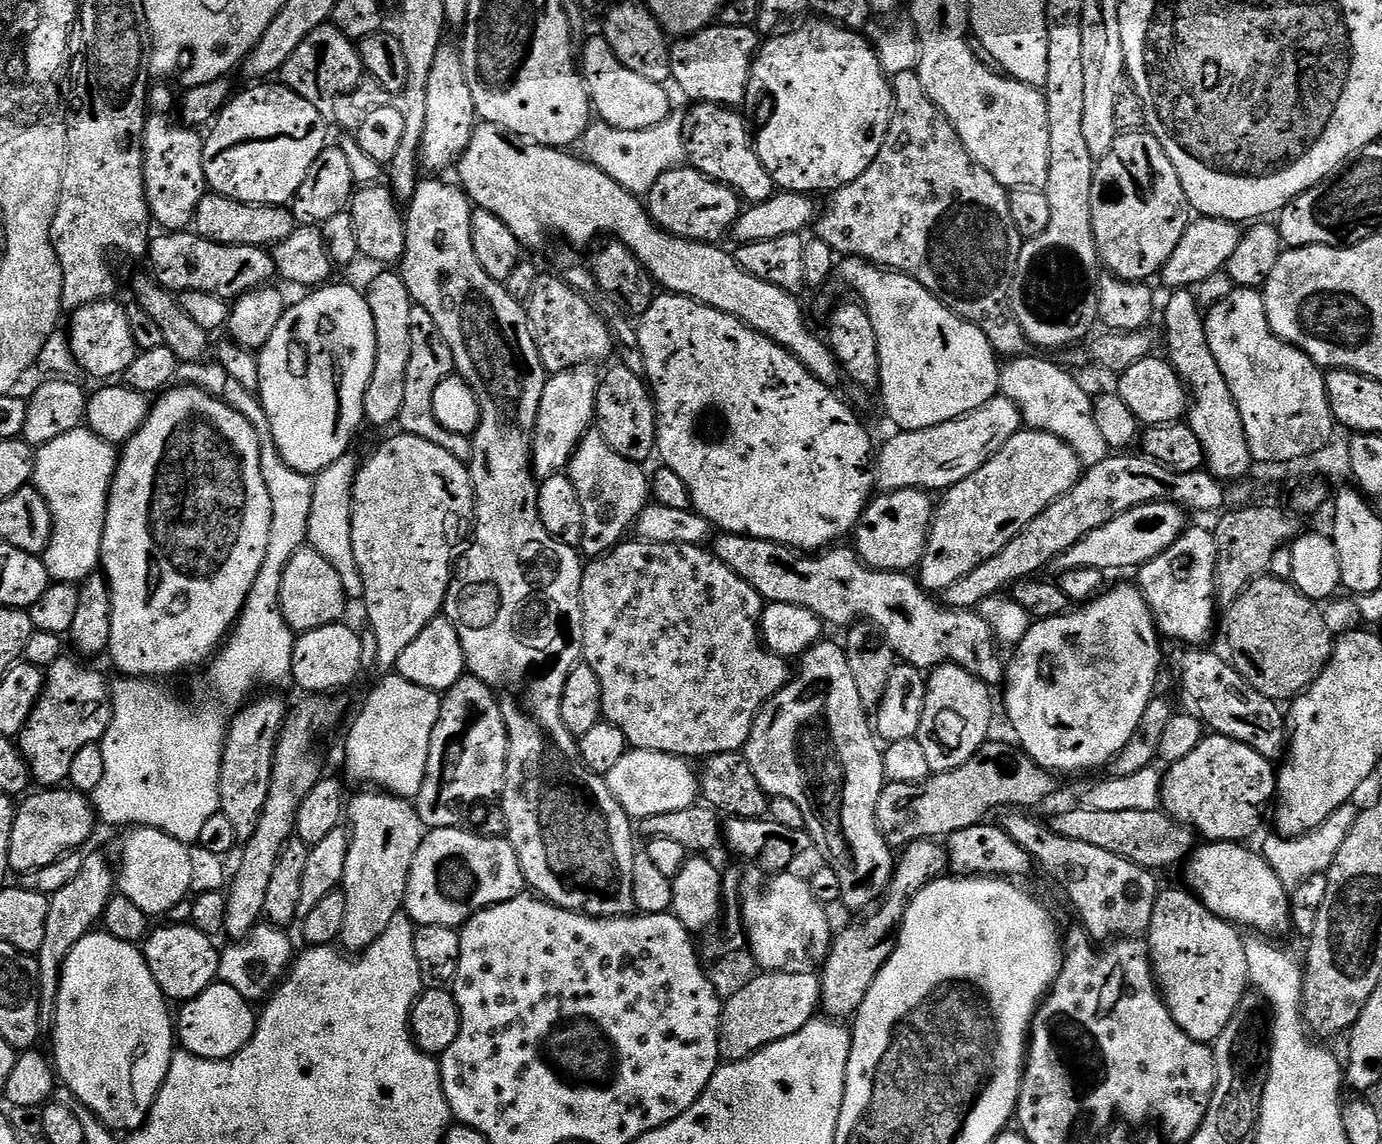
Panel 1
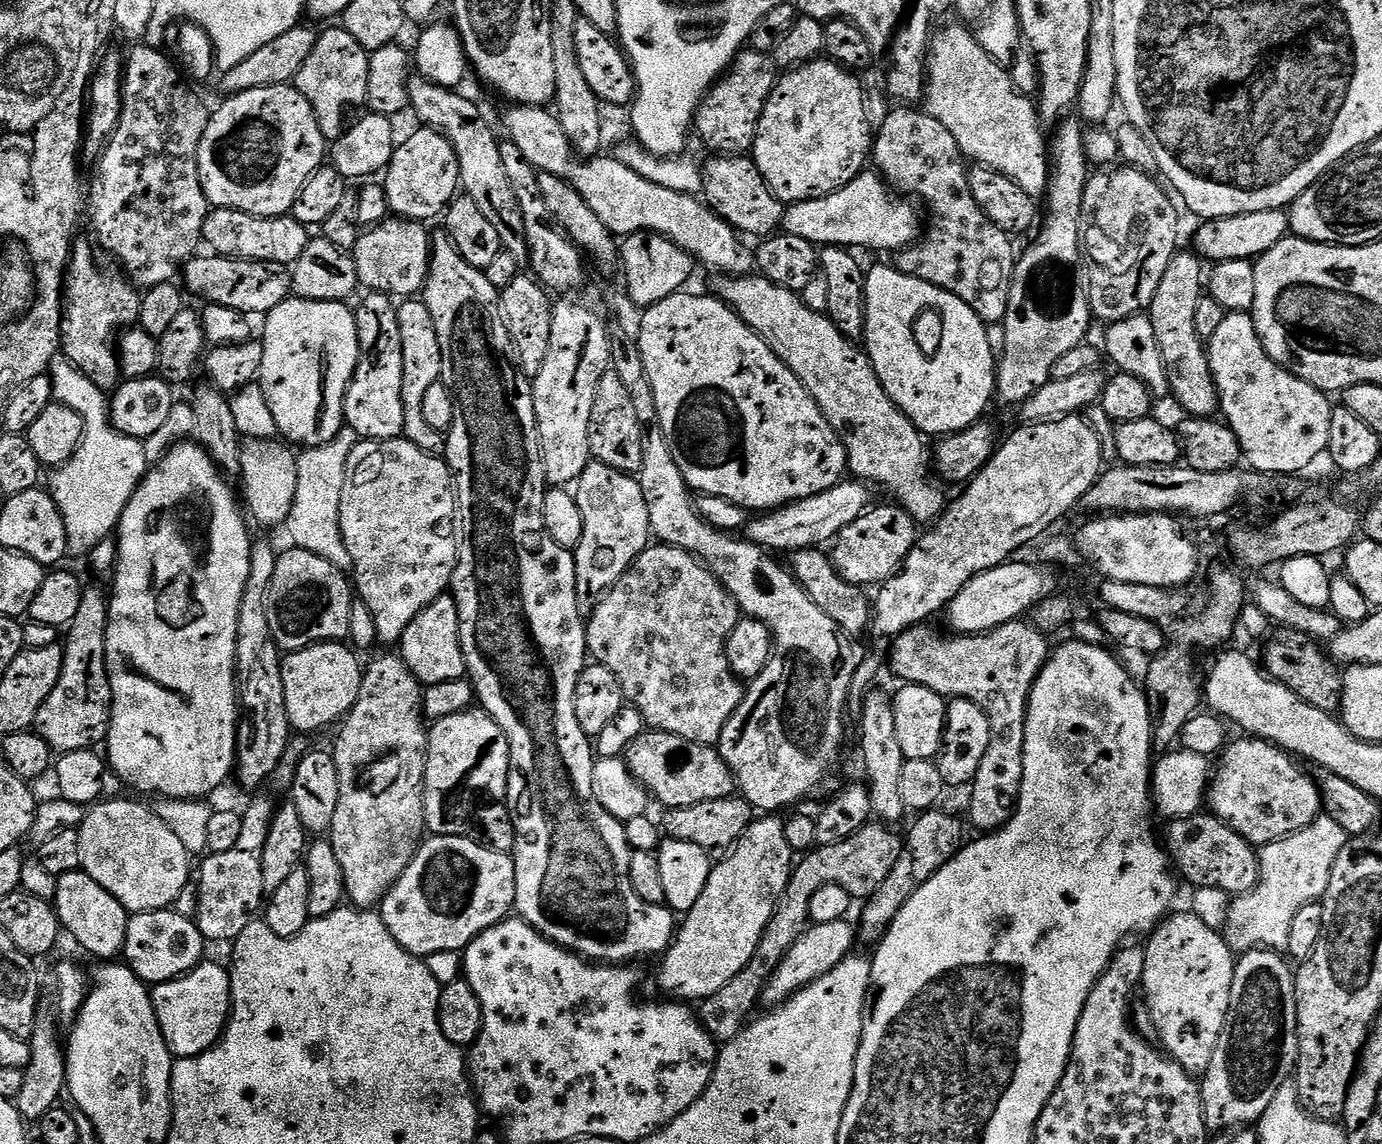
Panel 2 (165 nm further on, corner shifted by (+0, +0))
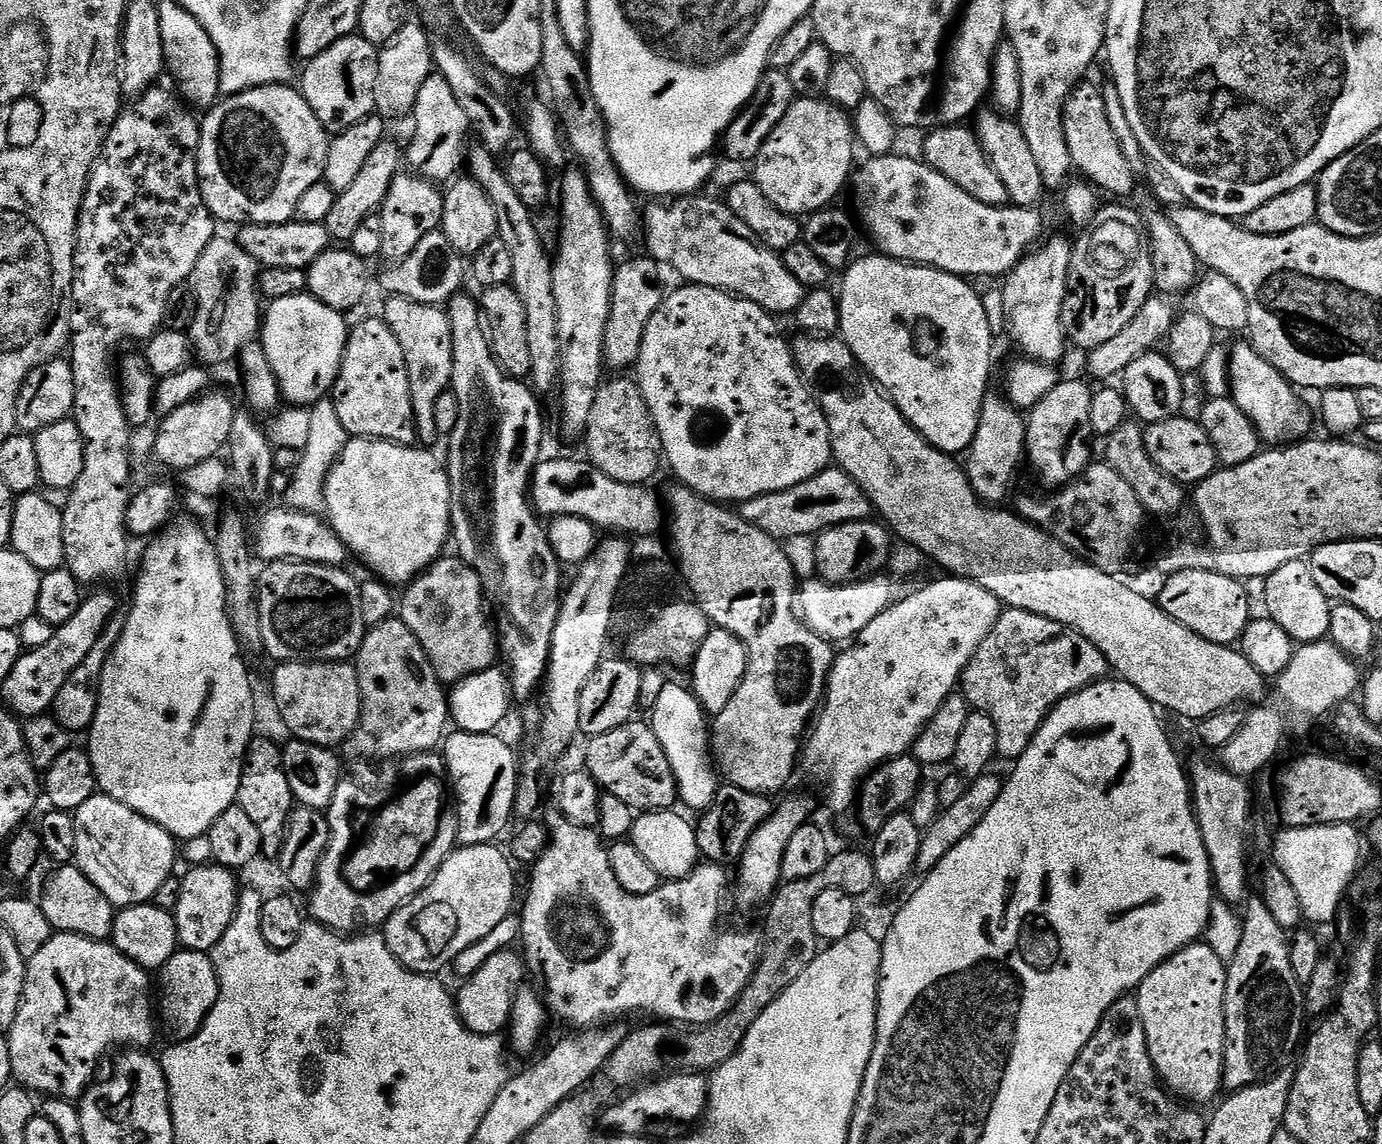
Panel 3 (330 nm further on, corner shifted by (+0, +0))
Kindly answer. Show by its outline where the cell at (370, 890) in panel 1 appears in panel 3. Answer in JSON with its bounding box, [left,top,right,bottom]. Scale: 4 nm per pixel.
[346,618,450,761]

